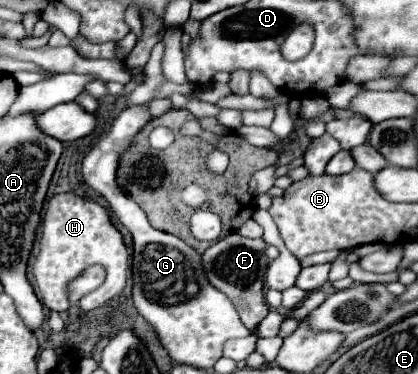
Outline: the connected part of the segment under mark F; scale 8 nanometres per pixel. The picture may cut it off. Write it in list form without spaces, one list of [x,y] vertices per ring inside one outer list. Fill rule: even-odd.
[[[233,232],[227,234],[223,240],[219,240],[217,244],[213,244],[211,248],[207,248],[203,254],[203,268],[209,282],[233,300],[243,324],[253,334],[257,330],[257,324],[269,314],[269,306],[263,294],[263,278],[265,278],[265,268],[269,264],[265,248],[267,242],[263,238],[245,238]]]

